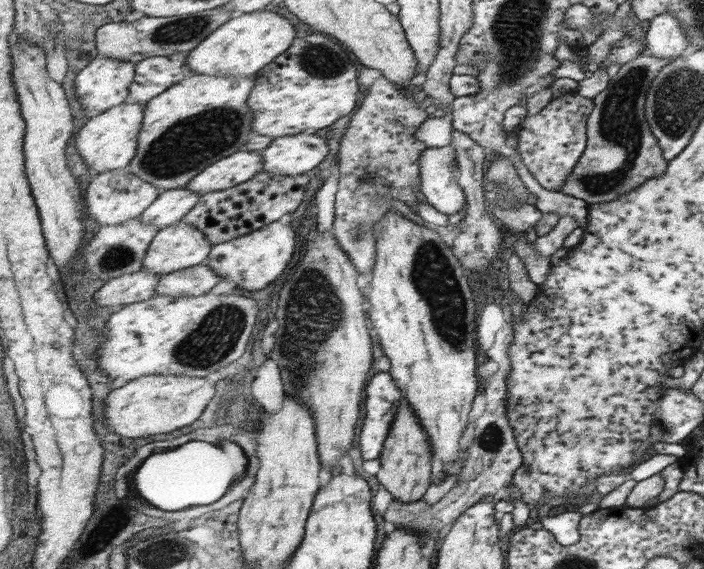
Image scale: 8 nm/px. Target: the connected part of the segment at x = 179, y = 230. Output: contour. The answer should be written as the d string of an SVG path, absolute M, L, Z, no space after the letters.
M183 221L161 229L151 245L143 269L160 275L200 265L208 260L214 248L205 231Z

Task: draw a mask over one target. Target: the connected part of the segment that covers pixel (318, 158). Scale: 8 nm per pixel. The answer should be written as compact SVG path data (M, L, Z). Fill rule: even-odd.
M302 132L293 136L272 140L261 151L263 172L297 176L319 166L331 148L327 140L318 132Z

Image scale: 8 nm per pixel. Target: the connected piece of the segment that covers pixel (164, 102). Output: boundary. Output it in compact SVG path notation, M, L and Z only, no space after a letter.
M207 73L193 74L175 83L146 104L139 150L127 169L164 191L172 188L187 188L193 178L203 170L243 150L247 140L254 135L253 120L256 114L248 101L253 88L255 88L255 80L247 76L207 75Z

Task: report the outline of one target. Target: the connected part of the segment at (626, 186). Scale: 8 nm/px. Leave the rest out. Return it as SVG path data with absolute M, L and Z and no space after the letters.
M643 54L636 60L631 60L622 65L621 70L610 79L608 87L594 98L595 109L588 120L588 146L584 156L573 173L567 177L563 187L558 190L565 195L585 201L588 206L612 202L623 194L628 194L637 187L641 187L647 180L659 177L667 172L669 160L664 156L659 139L653 134L652 126L646 117L647 93L651 88L653 79L657 77L660 70L671 64L671 59L664 59L651 54Z

